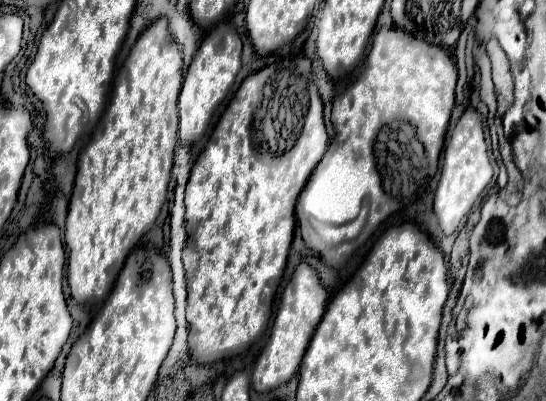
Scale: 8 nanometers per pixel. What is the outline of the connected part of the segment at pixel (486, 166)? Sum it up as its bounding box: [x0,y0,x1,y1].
[434,108,492,234]

